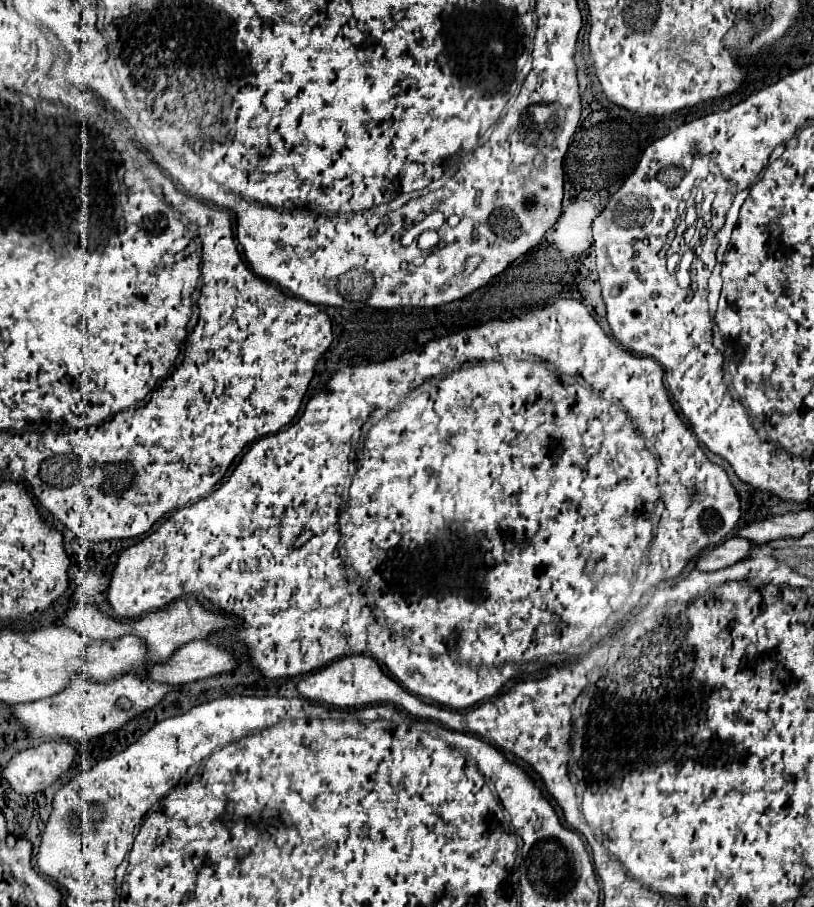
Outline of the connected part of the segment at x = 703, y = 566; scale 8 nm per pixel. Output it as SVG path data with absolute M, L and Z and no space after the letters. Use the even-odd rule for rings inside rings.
M731 537L731 539L723 541L721 545L703 551L697 557L697 565L695 567L699 571L717 571L717 569L729 567L729 565L745 559L749 555L751 545L753 543L749 543L749 541L741 541L739 537Z

